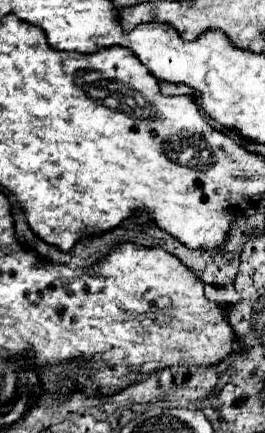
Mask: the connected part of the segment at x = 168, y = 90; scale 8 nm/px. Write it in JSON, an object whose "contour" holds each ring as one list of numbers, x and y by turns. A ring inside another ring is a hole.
{"contour":[[159,81,161,85,161,95,193,95,195,91,183,83,169,83,169,81]]}

